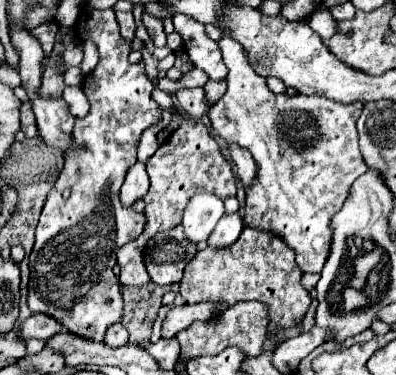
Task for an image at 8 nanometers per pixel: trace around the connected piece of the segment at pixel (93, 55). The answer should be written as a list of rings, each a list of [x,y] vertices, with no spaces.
[[[82,40],[82,46],[84,46],[84,60],[82,60],[82,64],[80,64],[80,68],[82,68],[82,72],[88,76],[94,68],[96,68],[96,64],[98,64],[98,48],[94,46],[94,42],[92,40]]]

